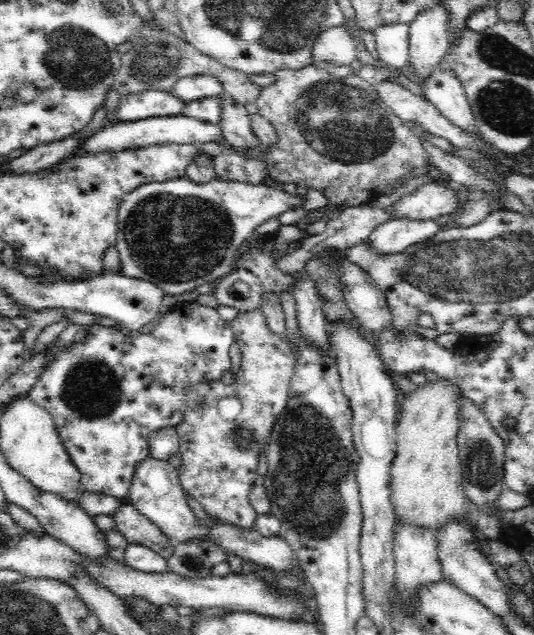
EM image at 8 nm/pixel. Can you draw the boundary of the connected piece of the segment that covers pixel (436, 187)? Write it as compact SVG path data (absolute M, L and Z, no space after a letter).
M435 181L425 183L409 195L402 196L387 208L389 219L411 219L431 221L439 215L447 215L457 209L455 192Z

